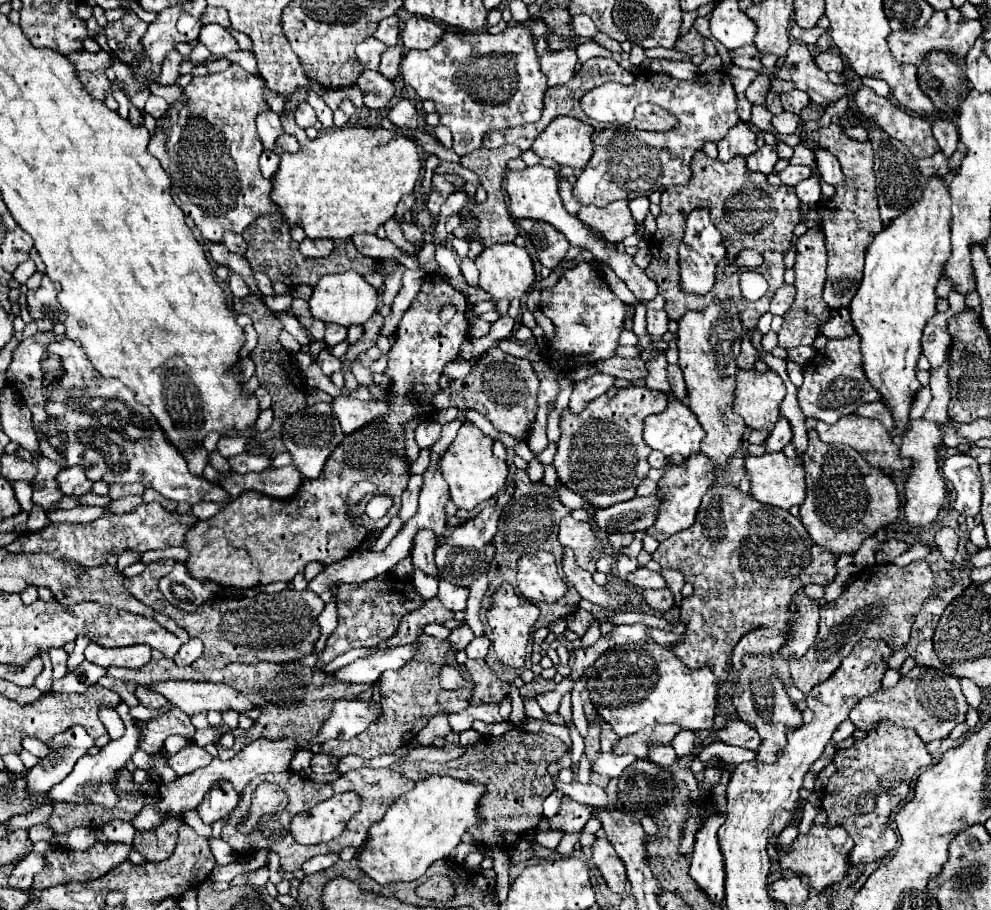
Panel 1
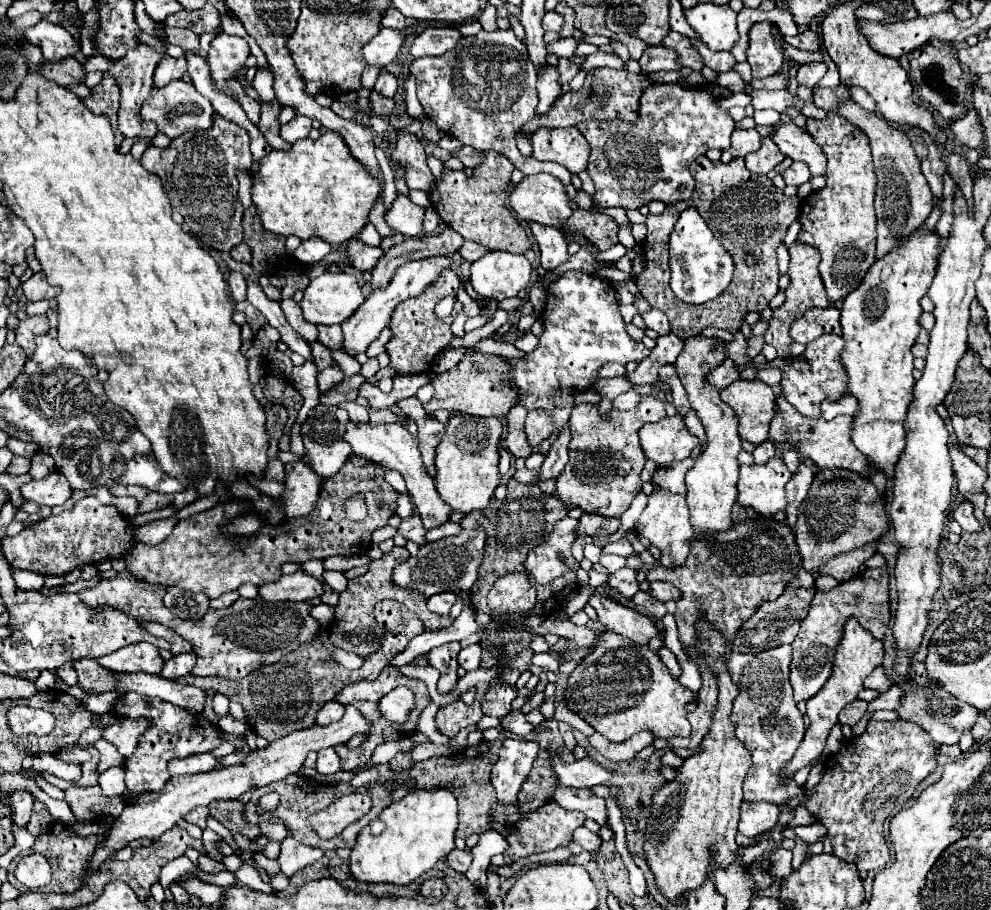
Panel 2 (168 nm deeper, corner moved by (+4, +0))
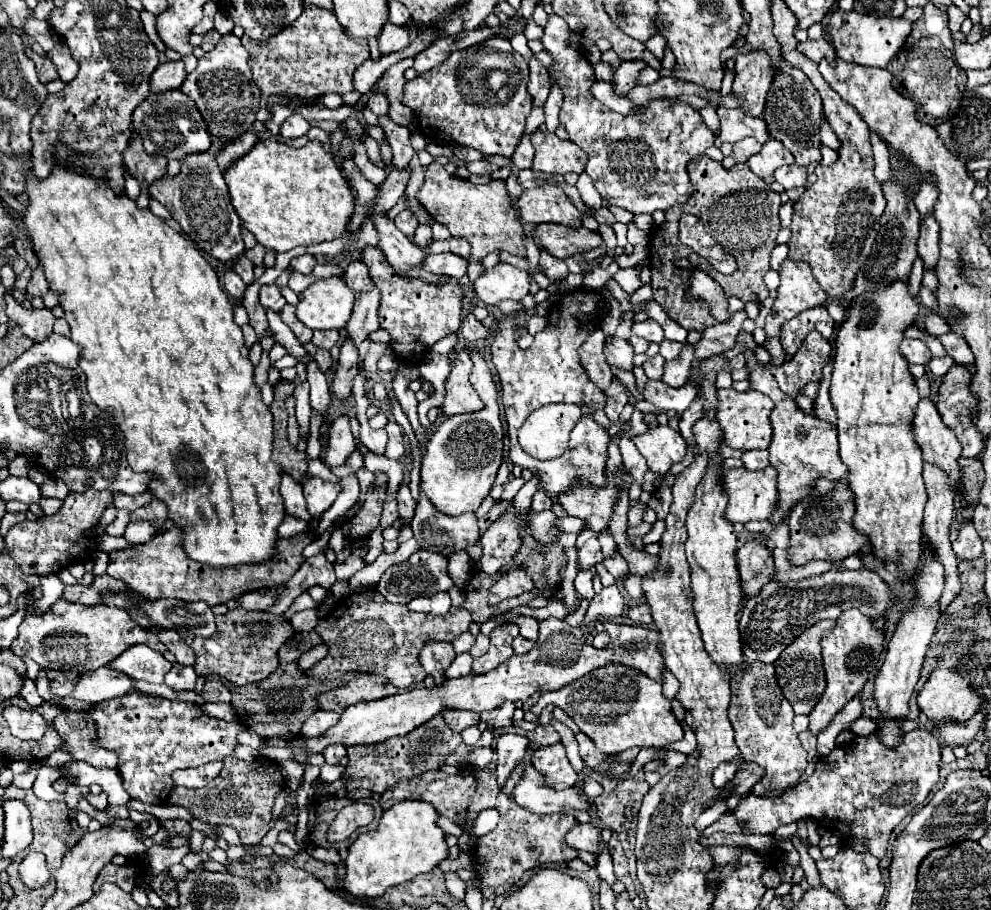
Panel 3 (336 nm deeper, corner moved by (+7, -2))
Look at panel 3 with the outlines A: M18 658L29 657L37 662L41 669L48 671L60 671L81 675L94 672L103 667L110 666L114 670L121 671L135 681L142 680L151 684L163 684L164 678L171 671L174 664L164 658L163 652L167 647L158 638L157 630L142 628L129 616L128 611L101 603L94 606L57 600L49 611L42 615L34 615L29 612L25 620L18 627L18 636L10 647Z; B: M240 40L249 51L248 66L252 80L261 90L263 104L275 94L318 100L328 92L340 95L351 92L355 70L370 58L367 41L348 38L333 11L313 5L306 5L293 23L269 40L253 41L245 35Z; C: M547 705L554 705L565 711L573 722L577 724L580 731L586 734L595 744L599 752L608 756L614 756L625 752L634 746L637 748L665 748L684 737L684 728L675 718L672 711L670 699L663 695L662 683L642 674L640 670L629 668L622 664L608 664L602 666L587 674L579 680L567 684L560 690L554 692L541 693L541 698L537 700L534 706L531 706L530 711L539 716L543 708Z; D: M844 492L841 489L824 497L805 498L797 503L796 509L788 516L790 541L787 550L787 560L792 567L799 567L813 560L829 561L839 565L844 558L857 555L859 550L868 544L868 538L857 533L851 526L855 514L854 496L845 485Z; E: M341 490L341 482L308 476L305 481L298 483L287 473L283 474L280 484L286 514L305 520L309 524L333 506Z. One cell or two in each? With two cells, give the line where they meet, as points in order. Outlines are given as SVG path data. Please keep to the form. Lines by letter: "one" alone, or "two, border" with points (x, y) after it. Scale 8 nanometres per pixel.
A: two, border (162, 653), (140, 642), (128, 647), (110, 665)
B: one
C: one
D: one
E: two, border (302, 483), (302, 493), (306, 509), (316, 518)

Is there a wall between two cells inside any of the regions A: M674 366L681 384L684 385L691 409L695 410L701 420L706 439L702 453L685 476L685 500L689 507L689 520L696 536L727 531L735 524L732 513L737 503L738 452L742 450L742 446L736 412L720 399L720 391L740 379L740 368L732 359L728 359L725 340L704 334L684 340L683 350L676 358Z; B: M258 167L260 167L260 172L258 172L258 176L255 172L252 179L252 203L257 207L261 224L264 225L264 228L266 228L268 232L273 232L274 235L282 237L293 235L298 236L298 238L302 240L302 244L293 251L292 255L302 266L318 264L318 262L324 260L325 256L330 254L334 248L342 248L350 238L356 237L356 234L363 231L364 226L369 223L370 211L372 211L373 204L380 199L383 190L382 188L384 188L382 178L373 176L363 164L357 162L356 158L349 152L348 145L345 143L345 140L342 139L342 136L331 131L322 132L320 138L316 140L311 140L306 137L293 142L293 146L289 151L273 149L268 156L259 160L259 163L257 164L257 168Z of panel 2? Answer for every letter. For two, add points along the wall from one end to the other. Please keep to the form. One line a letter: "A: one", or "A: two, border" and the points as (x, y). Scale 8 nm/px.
A: two, border (726, 356), (708, 376), (708, 380), (720, 389)
B: two, border (302, 241), (308, 237), (316, 236), (334, 247)

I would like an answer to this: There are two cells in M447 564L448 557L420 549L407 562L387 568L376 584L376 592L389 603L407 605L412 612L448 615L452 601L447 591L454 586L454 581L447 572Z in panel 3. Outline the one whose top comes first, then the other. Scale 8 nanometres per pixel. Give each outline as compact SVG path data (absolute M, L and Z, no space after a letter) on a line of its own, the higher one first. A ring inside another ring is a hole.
M420 549L412 554L407 562L387 568L379 583L376 584L376 592L385 597L389 603L406 605L413 598L433 596L438 592L448 591L454 586L454 581L447 572L447 564L448 557Z
M445 591L433 594L433 596L413 598L406 605L412 612L448 615L452 606L451 602L448 592Z

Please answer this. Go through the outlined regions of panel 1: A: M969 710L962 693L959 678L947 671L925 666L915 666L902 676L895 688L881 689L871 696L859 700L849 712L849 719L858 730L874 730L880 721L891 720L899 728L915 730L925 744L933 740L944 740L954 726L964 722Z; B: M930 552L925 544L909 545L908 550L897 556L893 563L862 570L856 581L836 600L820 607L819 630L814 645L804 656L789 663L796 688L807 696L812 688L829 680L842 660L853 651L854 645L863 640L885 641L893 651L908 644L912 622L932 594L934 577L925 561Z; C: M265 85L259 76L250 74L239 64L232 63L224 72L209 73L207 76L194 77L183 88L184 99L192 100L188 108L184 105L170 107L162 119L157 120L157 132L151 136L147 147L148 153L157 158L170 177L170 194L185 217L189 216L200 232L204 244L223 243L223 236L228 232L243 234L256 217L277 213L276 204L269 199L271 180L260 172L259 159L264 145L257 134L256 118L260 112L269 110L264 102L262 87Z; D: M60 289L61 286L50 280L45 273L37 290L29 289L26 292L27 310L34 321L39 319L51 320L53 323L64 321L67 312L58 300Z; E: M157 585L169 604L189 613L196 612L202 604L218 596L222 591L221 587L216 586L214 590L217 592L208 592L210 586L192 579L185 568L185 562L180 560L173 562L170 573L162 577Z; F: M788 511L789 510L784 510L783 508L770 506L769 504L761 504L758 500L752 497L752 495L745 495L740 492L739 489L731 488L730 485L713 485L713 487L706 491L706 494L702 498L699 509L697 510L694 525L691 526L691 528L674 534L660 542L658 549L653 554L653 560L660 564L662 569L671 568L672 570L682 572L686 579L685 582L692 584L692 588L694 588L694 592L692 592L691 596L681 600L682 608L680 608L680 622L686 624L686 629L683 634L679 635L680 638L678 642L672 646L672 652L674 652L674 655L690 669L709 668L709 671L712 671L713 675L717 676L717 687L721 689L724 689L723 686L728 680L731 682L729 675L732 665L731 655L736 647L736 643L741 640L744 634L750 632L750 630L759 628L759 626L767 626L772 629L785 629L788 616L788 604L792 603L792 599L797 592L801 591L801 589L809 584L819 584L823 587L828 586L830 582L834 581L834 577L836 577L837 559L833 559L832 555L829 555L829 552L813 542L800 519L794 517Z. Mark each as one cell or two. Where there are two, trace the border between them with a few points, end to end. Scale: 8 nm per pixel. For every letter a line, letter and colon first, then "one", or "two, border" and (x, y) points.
A: one
B: two, border (924, 559), (915, 559), (904, 566), (892, 563)
C: one
D: one
E: one
F: one

